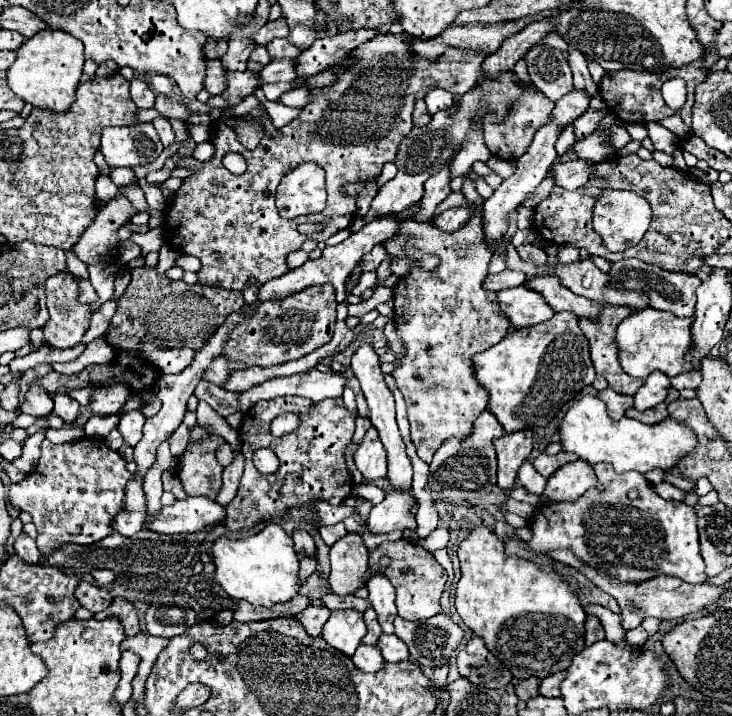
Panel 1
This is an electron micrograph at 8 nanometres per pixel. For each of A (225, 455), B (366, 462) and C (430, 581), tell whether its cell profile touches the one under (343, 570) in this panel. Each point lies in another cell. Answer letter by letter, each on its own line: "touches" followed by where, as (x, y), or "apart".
A: apart
B: apart
C: touches (368, 558)

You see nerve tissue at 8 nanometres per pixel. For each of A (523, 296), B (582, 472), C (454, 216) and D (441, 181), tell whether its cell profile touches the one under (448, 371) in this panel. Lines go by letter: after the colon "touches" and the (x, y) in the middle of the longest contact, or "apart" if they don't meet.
A: touches (500, 310)
B: apart
C: touches (457, 229)
D: touches (421, 221)

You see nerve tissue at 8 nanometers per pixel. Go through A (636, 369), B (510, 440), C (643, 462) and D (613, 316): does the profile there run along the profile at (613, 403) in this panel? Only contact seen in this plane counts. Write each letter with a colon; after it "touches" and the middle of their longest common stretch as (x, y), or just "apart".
A: apart
B: apart
C: touches (606, 410)
D: touches (619, 391)

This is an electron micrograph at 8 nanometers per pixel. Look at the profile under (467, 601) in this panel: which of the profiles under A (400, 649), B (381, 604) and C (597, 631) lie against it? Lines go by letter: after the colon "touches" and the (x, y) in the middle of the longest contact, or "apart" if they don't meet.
A: apart
B: apart
C: touches (585, 631)

